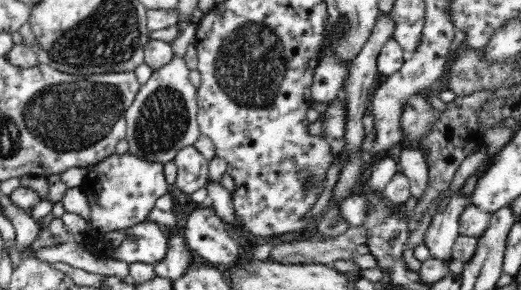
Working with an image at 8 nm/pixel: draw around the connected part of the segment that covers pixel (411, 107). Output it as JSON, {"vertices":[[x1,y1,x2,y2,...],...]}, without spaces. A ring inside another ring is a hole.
{"vertices":[[419,92,409,99,401,117,404,137,415,148,419,145,419,137,427,135,427,131,431,129,431,123,438,119,437,112,430,107,422,93]]}

